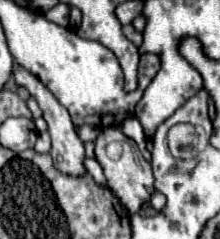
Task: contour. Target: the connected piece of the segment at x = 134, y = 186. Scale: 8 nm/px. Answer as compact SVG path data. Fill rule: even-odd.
M110 127L100 131L98 139L96 139L96 159L104 169L104 175L108 179L108 189L120 199L120 203L130 211L130 213L138 213L142 203L148 203L150 195L154 193L154 177L152 177L152 167L150 163L140 155L140 151L136 149L134 141L130 141L118 127ZM110 147L118 147L118 153L108 151Z

